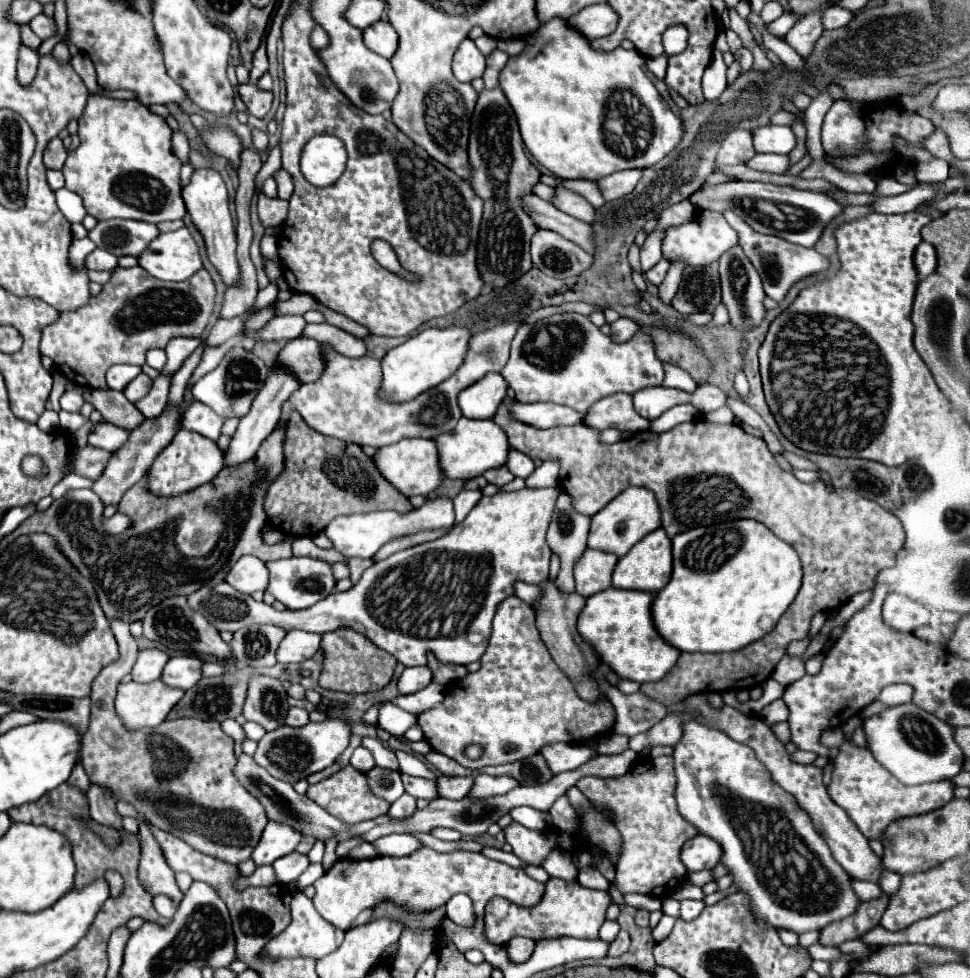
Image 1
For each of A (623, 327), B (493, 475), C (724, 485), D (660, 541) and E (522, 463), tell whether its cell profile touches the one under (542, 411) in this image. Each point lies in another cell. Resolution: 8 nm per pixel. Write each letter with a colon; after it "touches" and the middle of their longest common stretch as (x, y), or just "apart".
A: apart
B: apart
C: touches (534, 425)
D: apart
E: apart

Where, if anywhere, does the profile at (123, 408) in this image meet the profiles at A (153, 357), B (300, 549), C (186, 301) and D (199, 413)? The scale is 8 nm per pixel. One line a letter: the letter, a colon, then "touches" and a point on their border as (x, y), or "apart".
A: apart
B: apart
C: touches (96, 389)
D: apart

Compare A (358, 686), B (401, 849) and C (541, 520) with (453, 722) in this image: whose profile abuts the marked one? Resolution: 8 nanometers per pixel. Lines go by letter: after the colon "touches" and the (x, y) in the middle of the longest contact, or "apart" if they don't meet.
A: apart
B: apart
C: touches (491, 624)

